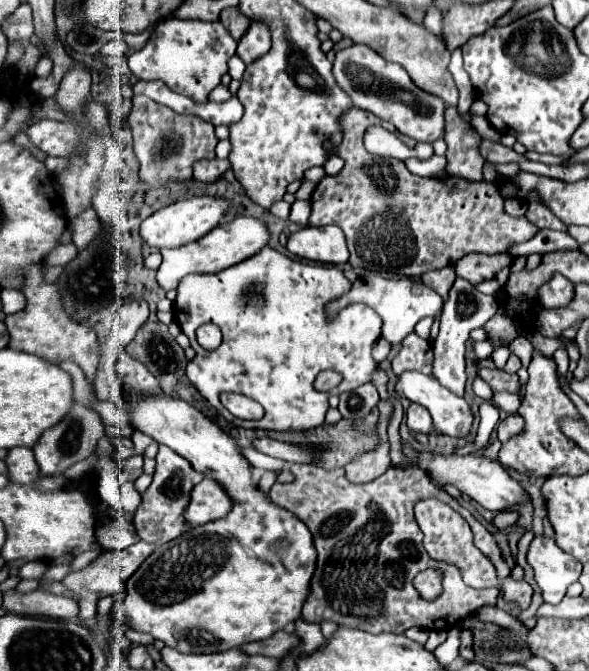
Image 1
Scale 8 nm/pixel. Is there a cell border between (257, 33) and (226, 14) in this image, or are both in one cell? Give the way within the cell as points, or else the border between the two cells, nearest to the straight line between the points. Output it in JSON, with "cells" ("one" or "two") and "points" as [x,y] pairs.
{"cells":"two","points":[[238,42],[241,40],[241,37],[243,37],[243,35],[247,32],[247,29],[249,29],[252,22]]}

